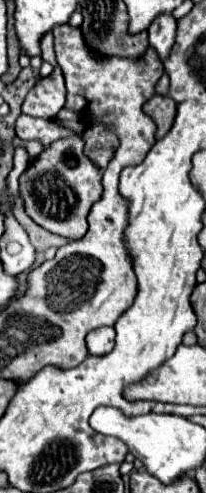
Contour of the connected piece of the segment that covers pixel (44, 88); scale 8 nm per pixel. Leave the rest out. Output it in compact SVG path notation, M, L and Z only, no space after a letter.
M55 68L51 76L39 80L23 102L23 114L53 120L65 106L65 80L61 68Z

